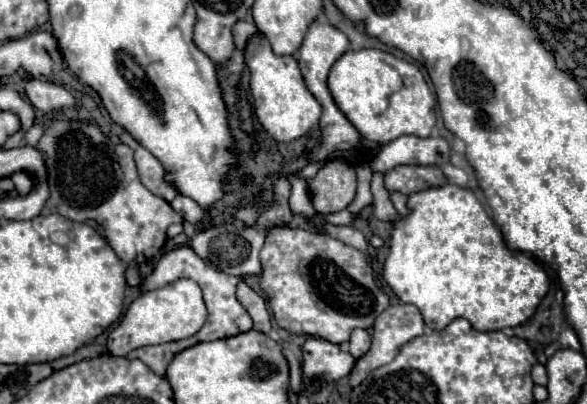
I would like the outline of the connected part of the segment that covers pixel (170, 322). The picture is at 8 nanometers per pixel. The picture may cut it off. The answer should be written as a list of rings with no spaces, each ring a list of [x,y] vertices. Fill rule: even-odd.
[[[177,279],[169,285],[139,295],[125,311],[121,323],[109,333],[107,347],[109,353],[113,355],[127,355],[137,347],[179,341],[195,335],[203,327],[205,319],[207,319],[207,309],[203,303],[201,287],[193,279]]]

